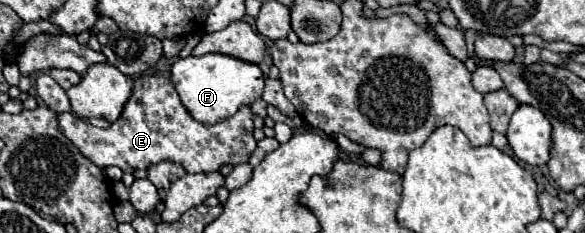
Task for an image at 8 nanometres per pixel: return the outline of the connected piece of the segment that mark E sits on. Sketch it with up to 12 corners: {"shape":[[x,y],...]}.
{"shape":[[139,75],[99,129],[59,113],[99,167],[181,163],[213,173],[257,147],[243,105],[217,125],[189,117],[173,83]]}

